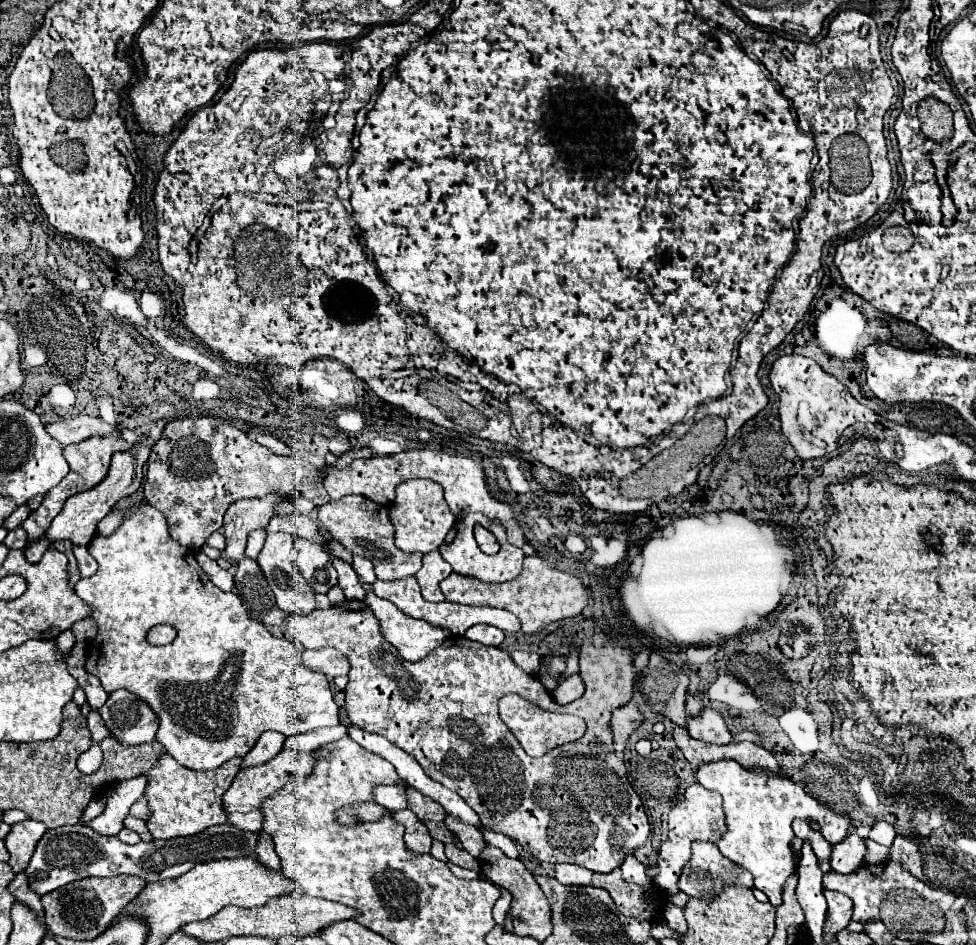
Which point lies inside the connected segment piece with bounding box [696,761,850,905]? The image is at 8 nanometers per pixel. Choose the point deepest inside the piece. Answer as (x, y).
(760, 805)

